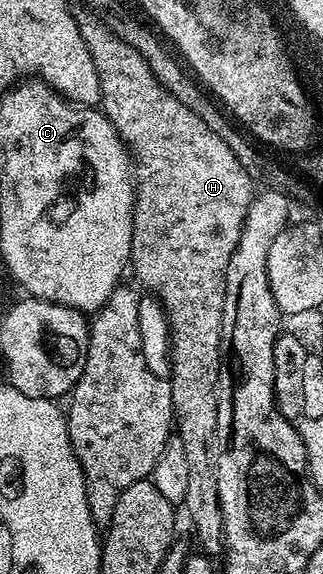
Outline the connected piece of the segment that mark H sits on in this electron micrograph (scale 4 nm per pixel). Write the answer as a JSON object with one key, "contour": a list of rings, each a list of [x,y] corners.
{"contour":[[[79,22],[79,31],[99,73],[99,97],[104,116],[119,133],[127,147],[133,167],[135,207],[129,270],[151,294],[159,297],[167,326],[171,329],[171,408],[173,426],[181,444],[185,444],[189,492],[182,505],[191,517],[195,538],[211,556],[223,552],[223,517],[217,496],[215,467],[215,429],[217,428],[217,392],[219,391],[219,341],[225,308],[225,280],[229,260],[237,248],[241,228],[257,186],[251,183],[248,167],[234,155],[221,137],[213,133],[189,108],[159,82],[150,64],[128,42],[113,36],[99,22]]]}

